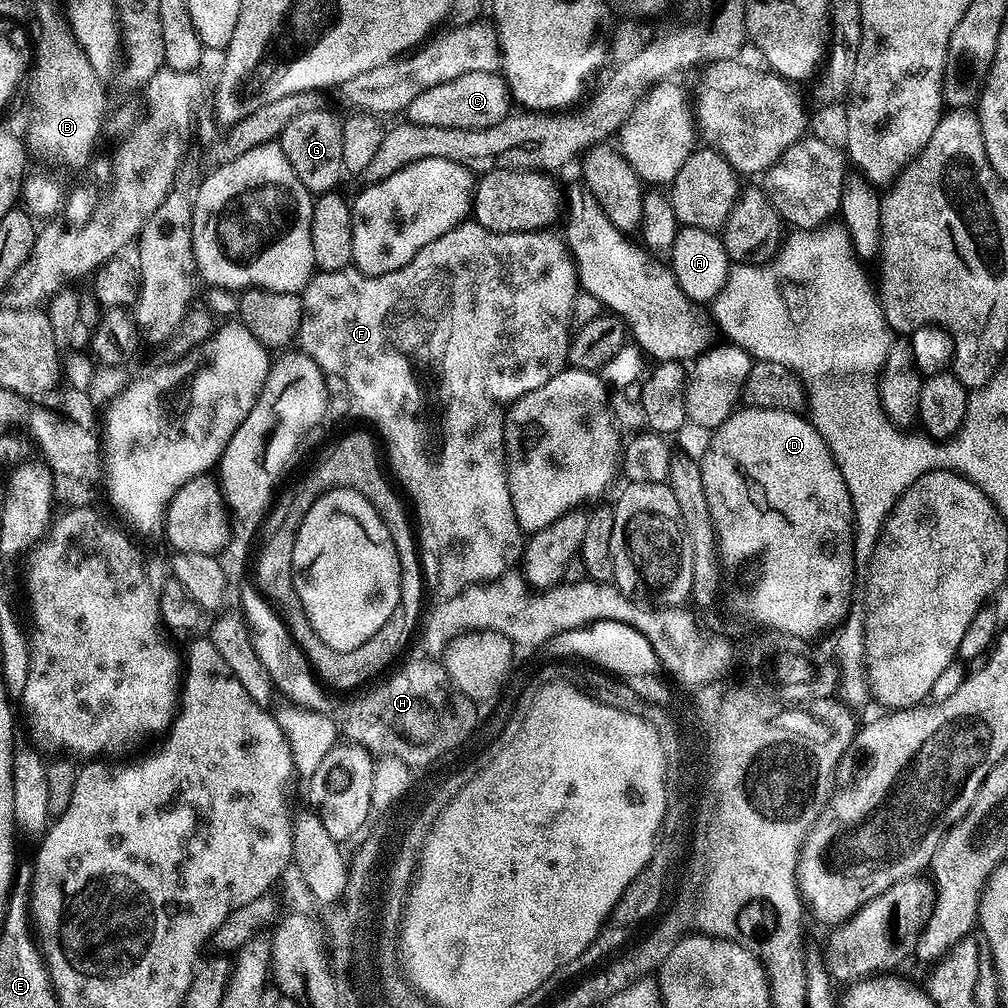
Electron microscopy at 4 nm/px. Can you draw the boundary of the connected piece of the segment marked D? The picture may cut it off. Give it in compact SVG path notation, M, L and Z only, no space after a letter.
M737 407L735 412L726 418L711 433L708 449L699 457L702 470L702 487L706 489L706 502L710 506L710 518L716 531L716 546L721 561L728 564L740 564L743 560L752 560L760 556L760 577L755 577L756 600L760 600L760 612L764 612L764 620L772 620L772 624L780 624L780 628L792 628L792 632L805 632L809 638L816 638L823 632L831 633L843 621L850 611L848 603L852 600L852 579L856 576L857 557L854 555L854 525L852 523L852 503L850 490L846 490L846 482L842 478L842 470L834 462L828 444L818 434L812 421L799 412L786 410L766 410L765 408Z

